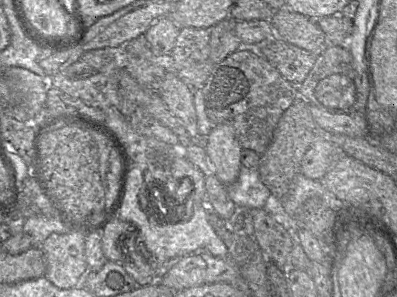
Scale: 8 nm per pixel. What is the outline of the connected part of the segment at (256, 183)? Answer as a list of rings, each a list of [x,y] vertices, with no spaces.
[[[241,166],[237,180],[226,188],[239,210],[264,208],[275,217],[285,215],[279,202],[274,201],[270,190],[262,183],[258,169]]]

